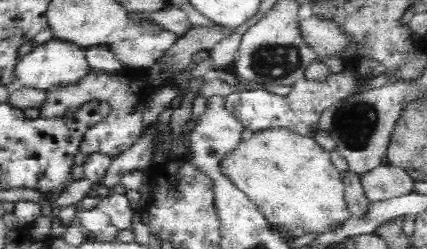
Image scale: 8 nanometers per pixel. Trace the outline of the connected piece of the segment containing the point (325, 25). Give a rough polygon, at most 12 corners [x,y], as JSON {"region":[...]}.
{"region":[[300,20],[304,39],[321,55],[345,45],[332,22]]}

